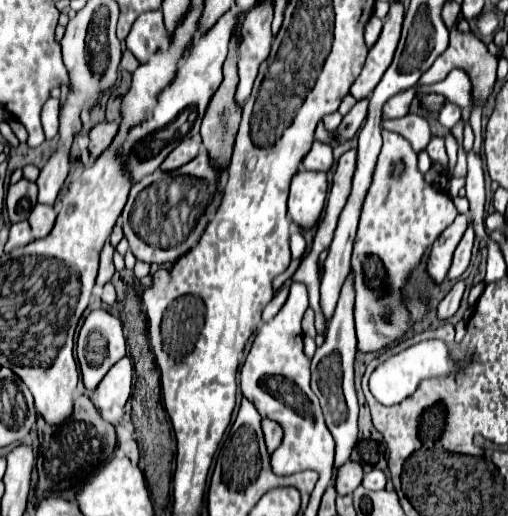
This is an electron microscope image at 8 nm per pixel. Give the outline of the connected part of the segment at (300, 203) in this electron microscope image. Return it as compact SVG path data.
M300 169L290 185L290 199L288 199L290 219L302 229L316 227L324 211L326 193L328 193L326 173Z

